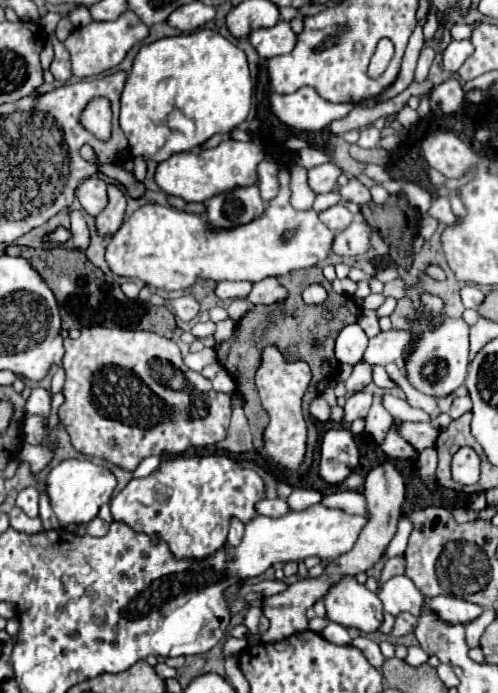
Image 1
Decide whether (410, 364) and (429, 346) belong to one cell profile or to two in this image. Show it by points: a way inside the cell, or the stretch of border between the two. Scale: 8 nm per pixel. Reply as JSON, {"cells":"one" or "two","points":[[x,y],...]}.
{"cells":"one","points":[[420,358]]}

